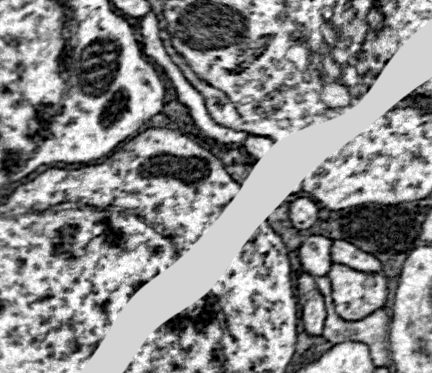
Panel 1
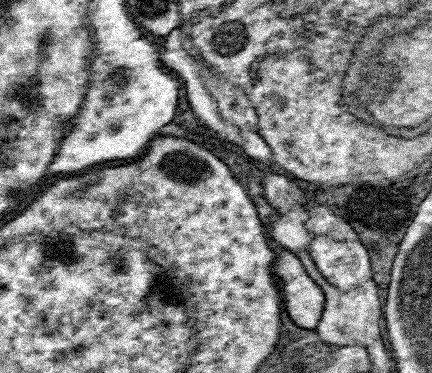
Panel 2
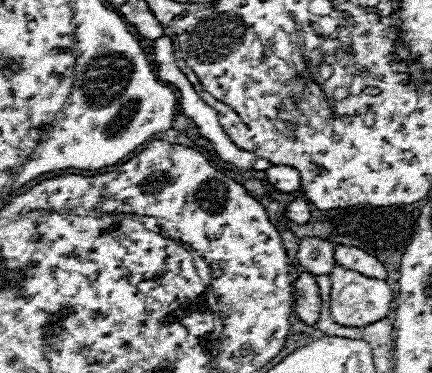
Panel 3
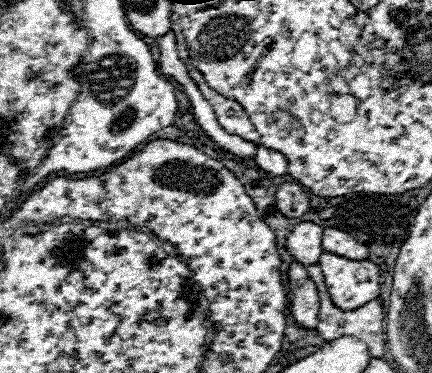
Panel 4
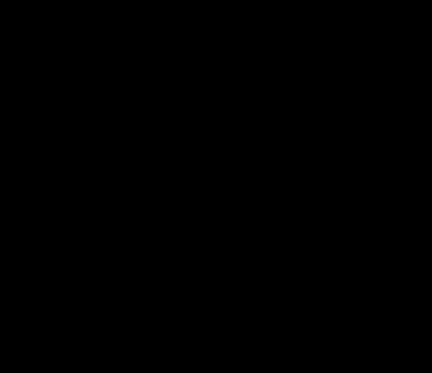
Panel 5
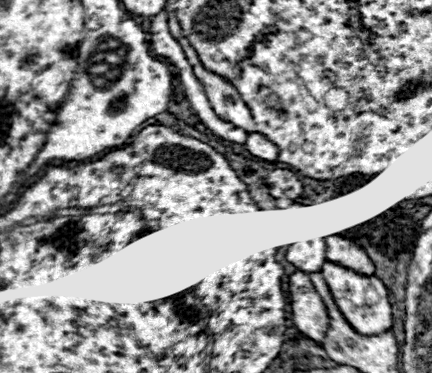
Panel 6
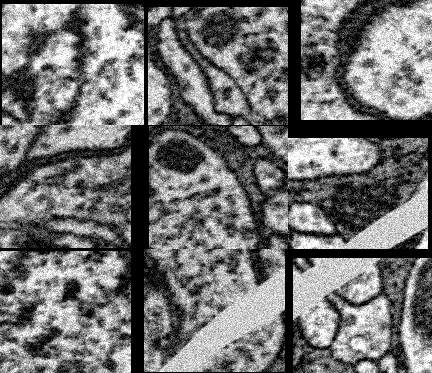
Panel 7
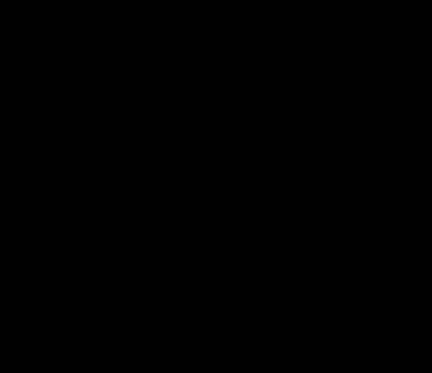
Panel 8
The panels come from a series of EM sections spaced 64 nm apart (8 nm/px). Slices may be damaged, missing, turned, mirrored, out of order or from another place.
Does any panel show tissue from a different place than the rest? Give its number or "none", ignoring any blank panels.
none

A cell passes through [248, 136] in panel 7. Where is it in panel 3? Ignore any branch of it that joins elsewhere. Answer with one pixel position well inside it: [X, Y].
[285, 179]

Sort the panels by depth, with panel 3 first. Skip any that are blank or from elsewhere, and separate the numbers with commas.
3, 1, 4, 6, 2, 7

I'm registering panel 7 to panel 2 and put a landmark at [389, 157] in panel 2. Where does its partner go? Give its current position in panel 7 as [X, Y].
[372, 156]

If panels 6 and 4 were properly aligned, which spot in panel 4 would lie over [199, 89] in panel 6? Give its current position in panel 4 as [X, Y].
[205, 102]

